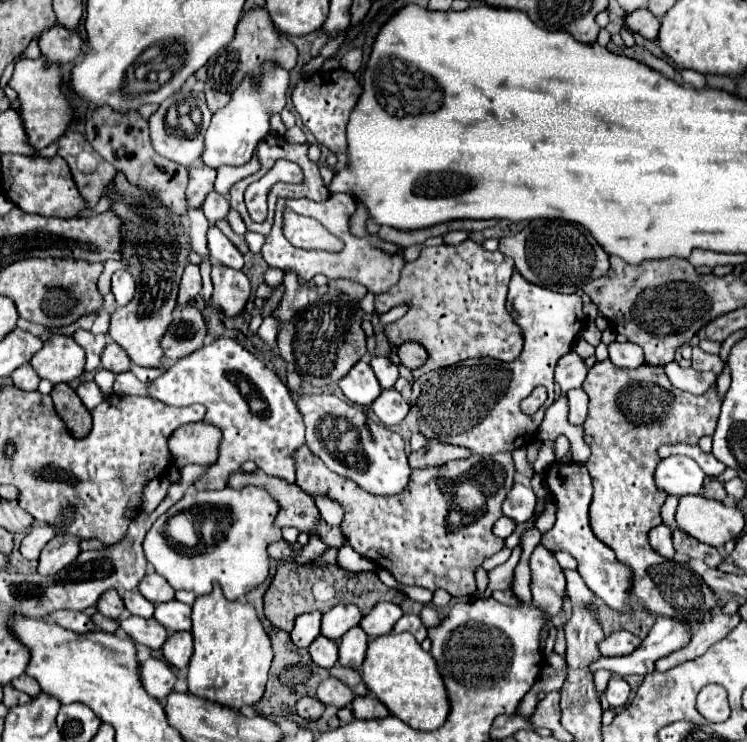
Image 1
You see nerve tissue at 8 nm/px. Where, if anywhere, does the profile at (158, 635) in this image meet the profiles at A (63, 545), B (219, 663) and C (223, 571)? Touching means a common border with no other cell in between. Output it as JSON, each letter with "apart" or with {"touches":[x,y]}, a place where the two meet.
{"A":"apart","B":"apart","C":"apart"}

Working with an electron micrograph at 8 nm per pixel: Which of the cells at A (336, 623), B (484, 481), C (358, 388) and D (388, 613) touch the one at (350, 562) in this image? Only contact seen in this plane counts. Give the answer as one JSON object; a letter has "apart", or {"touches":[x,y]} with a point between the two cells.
{"A":"apart","B":{"touches":[359,552]},"C":"apart","D":"apart"}

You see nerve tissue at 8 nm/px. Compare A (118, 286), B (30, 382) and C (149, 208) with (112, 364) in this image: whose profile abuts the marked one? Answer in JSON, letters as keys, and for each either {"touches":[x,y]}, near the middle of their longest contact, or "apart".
{"A":"apart","B":"apart","C":{"touches":[124,350]}}

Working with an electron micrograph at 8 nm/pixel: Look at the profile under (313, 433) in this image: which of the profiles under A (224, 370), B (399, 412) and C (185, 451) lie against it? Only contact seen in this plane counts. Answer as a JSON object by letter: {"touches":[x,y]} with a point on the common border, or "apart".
{"A":{"touches":[301,417]},"B":{"touches":[382,423]},"C":"apart"}

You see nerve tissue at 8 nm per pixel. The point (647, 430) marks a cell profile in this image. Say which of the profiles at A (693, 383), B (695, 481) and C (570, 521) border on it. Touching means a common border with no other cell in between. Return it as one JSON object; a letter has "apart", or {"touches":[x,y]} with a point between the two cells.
{"A":{"touches":[681,388]},"B":{"touches":[655,480]},"C":{"touches":[600,539]}}

